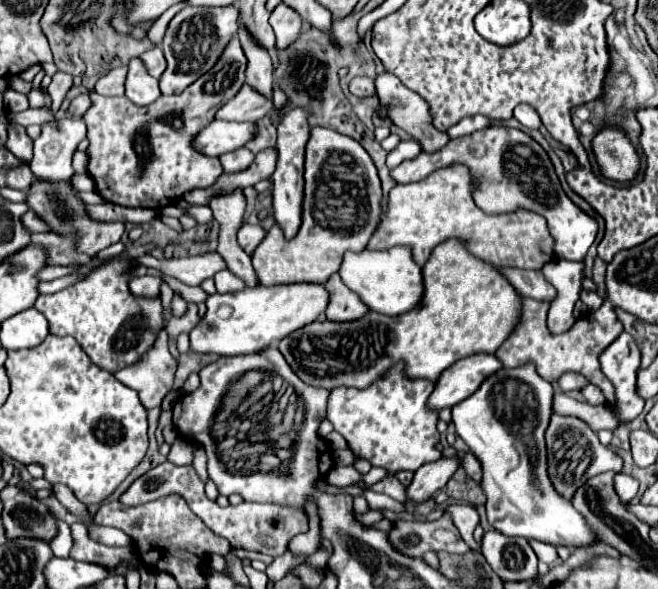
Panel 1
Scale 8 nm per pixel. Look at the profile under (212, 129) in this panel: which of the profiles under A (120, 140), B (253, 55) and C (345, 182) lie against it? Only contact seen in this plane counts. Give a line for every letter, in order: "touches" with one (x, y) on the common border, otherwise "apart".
A: touches (193, 138)
B: apart
C: apart

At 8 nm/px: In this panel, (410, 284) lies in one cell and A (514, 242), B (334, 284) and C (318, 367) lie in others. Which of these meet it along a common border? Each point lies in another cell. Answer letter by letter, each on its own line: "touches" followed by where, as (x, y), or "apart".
A: touches (398, 246)
B: touches (353, 291)
C: touches (408, 309)

